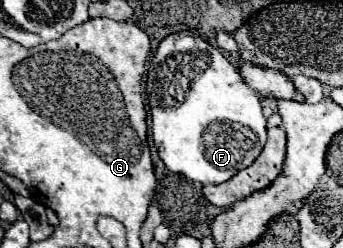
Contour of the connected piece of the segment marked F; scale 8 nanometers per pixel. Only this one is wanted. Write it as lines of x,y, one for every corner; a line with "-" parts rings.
189,32
167,36
149,64
147,94
153,118
153,144
159,158
173,174
181,174
199,184
223,184
239,170
251,166
267,140
267,122
261,112
261,100
247,90
239,70
213,46

